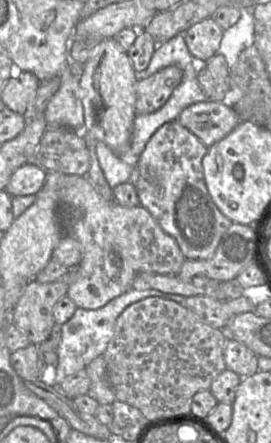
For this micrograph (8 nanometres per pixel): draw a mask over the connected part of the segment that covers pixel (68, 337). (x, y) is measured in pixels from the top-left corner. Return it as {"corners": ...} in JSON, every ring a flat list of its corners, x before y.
{"corners":[[134,288,112,299,99,309,91,310,77,307,74,315,61,325,61,342,56,350,58,354,58,364,54,372,55,384,59,385,64,378,85,369,95,358,104,354,114,334,117,318,129,305,148,297,161,298,163,294,167,294,169,298,174,299,175,302,186,307,185,299,189,296,164,293,156,289,136,290]]}

